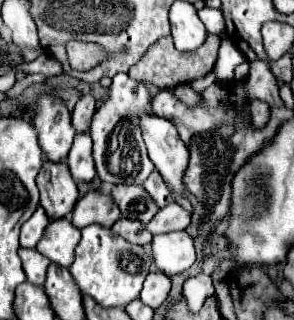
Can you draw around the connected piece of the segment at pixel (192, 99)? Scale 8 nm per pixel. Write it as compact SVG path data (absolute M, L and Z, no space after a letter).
M190 84L176 86L176 88L174 88L174 94L180 96L180 100L182 100L186 106L196 106L196 104L200 104L200 94L198 94L196 90L192 90Z

